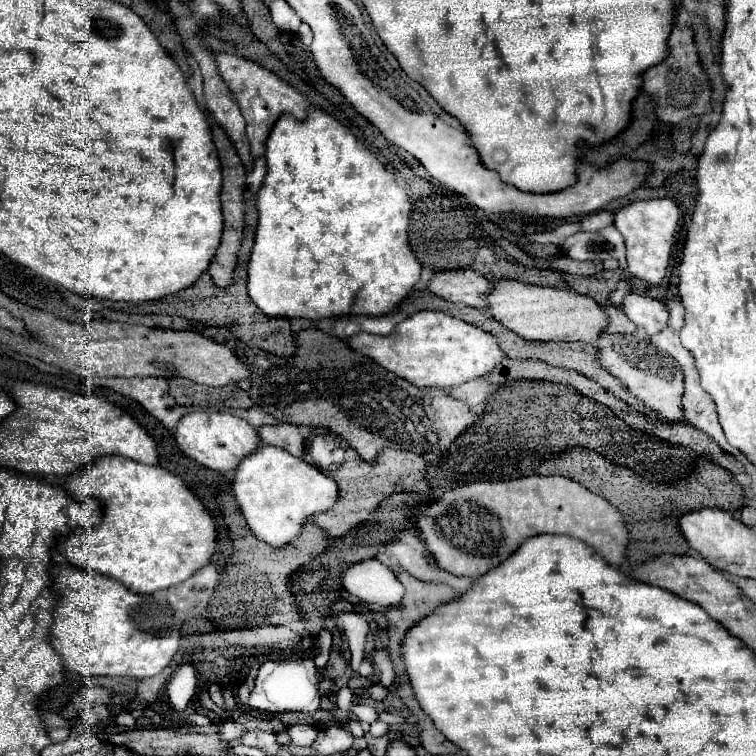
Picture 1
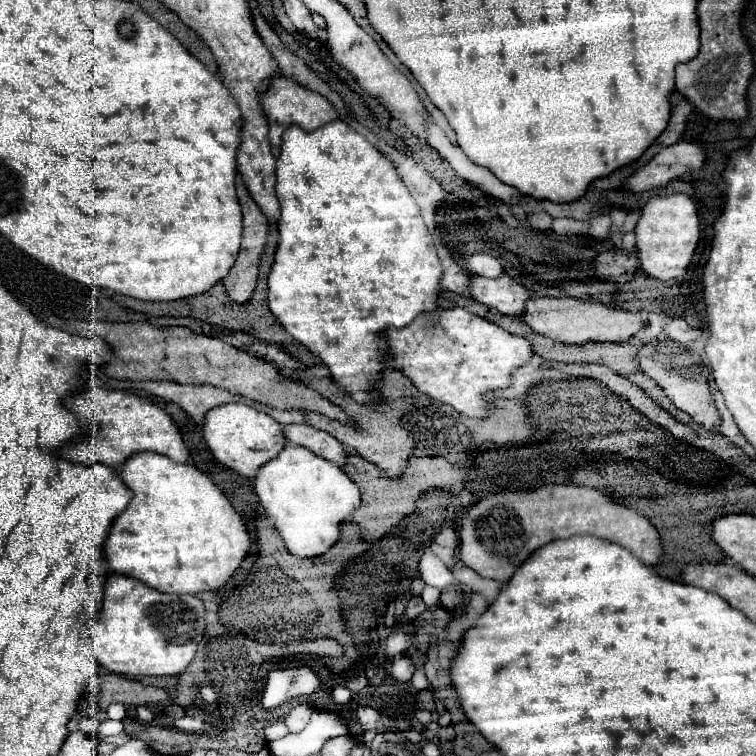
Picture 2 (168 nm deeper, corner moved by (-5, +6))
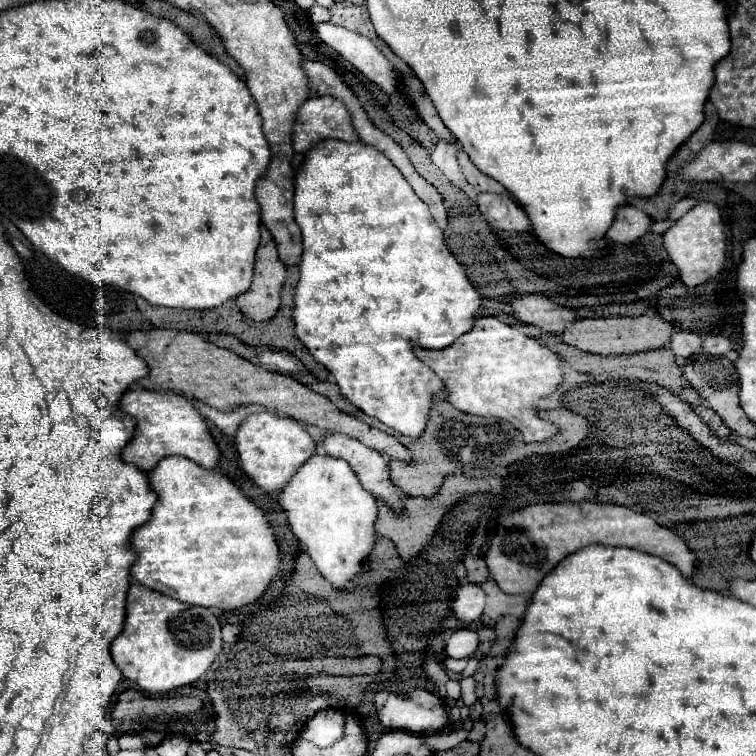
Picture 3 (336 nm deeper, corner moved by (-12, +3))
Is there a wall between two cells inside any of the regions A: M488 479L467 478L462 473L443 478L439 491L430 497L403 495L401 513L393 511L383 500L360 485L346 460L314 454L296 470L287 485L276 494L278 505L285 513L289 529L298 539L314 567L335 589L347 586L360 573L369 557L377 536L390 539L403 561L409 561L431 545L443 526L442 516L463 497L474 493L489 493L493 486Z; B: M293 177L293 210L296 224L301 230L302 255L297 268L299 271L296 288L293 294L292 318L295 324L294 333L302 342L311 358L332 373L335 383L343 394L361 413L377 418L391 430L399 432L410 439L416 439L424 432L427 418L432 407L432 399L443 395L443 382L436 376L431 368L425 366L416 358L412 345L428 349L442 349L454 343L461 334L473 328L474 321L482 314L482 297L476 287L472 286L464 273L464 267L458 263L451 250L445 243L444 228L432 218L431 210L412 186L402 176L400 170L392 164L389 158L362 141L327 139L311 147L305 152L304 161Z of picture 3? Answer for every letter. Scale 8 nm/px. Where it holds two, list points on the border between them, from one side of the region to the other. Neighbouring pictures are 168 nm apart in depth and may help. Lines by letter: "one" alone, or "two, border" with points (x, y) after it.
A: two, border (378, 500), (377, 515), (373, 523), (373, 528), (377, 535)
B: one

